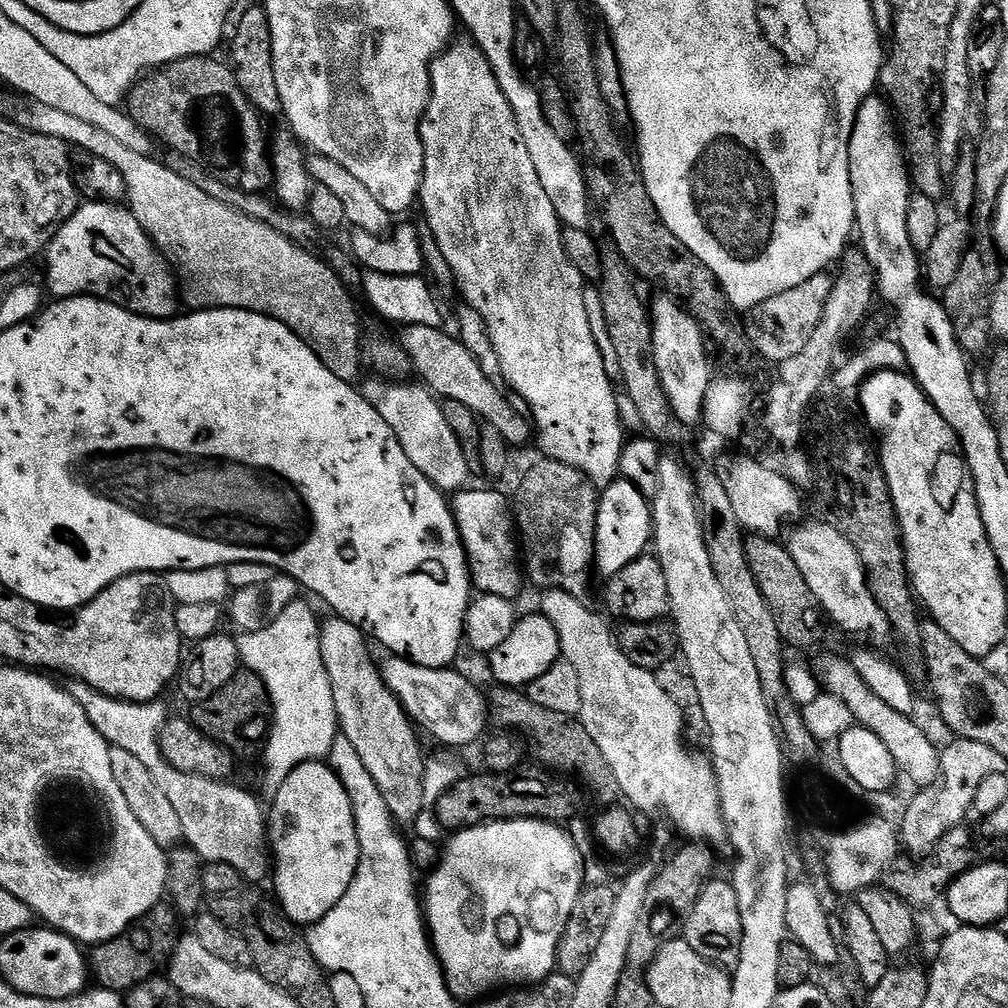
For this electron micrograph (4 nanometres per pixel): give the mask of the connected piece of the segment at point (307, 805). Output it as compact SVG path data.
M313 762L311 764L303 764L294 769L286 778L286 782L282 782L278 794L271 797L272 812L270 808L266 816L266 828L270 833L270 852L274 857L274 876L276 872L276 896L274 895L274 900L280 911L296 926L301 926L300 924L304 924L303 926L317 924L323 916L330 914L330 910L334 910L334 906L338 906L338 902L342 902L346 890L350 890L350 882L354 882L356 871L360 865L360 835L356 829L352 800L348 796L346 786L340 781L337 769L335 767L333 769L327 768L326 765L327 763L324 762Z

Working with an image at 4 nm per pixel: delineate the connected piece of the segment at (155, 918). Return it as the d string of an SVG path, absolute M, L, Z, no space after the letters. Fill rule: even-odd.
M171 903L156 904L145 916L135 920L125 932L91 949L91 979L101 988L127 994L131 988L136 988L142 982L161 975L167 969L172 952L176 949L176 943L180 941L182 935L180 923L182 923L181 917Z

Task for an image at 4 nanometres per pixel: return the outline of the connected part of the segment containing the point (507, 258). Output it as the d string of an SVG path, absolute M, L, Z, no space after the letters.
M453 43L444 49L428 69L432 79L432 93L428 95L428 105L424 116L420 119L420 137L424 151L424 177L420 183L418 197L419 207L424 207L424 220L444 255L450 271L456 275L460 283L460 292L464 295L463 303L472 307L485 319L489 331L493 351L498 354L501 362L501 373L509 389L516 391L528 403L532 411L531 423L534 425L535 435L540 435L540 448L545 457L557 460L566 466L572 466L583 476L588 477L597 486L607 486L620 476L620 455L626 443L626 433L620 424L617 389L612 389L613 377L606 374L603 366L603 356L600 348L591 334L590 320L586 316L586 307L583 301L586 281L578 274L578 270L570 262L562 242L562 225L556 216L554 206L550 206L550 198L546 198L546 190L542 190L542 182L538 182L538 172L530 162L530 153L526 150L526 142L522 142L522 134L518 134L518 122L514 122L514 110L510 110L510 102L506 102L506 94L498 86L498 78L490 70L490 62L480 53L475 43Z

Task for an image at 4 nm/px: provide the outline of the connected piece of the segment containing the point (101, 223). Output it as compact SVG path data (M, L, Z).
M81 203L73 216L57 228L56 237L46 249L47 256L46 288L53 297L94 296L152 320L170 320L177 315L177 277L142 230L138 218L119 203Z

